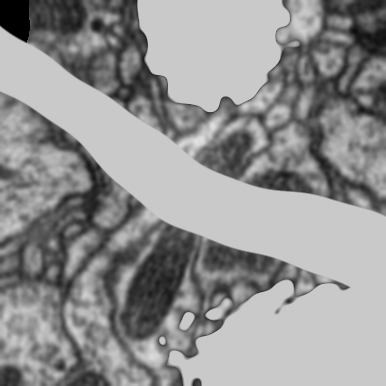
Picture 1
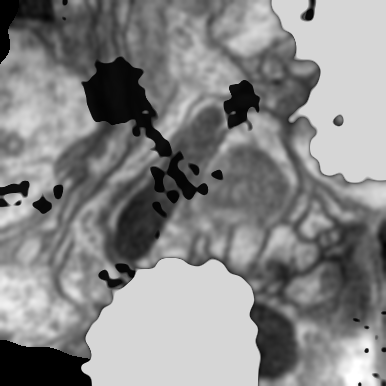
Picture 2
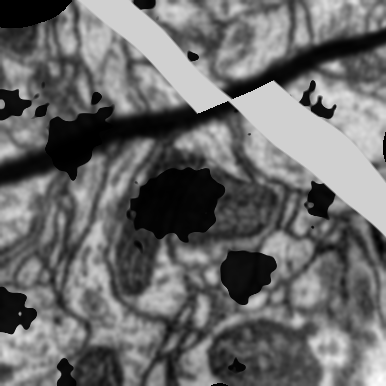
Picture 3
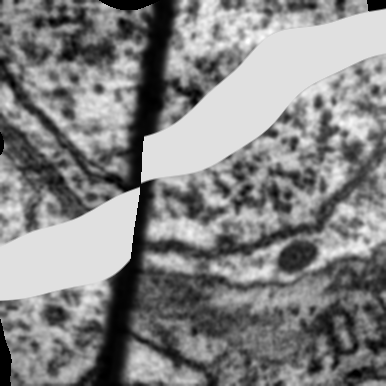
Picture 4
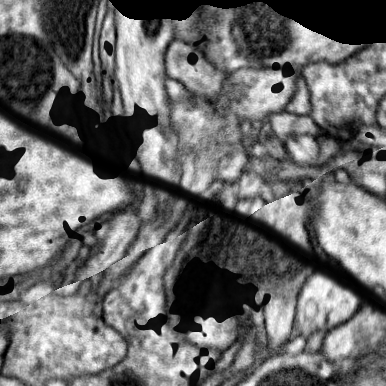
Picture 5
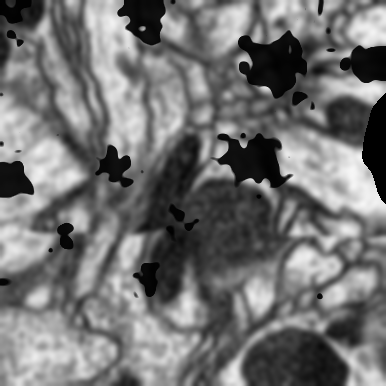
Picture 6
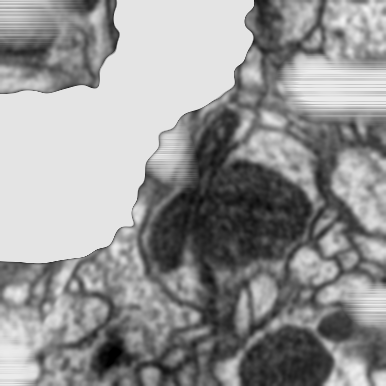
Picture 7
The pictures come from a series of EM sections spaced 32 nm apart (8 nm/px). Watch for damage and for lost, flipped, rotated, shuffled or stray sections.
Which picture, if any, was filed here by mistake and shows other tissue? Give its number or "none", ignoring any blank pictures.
4

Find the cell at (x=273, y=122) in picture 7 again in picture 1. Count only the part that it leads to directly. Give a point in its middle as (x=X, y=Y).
(x=280, y=114)

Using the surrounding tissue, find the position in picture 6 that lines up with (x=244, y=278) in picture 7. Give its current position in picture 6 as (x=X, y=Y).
(x=236, y=286)

